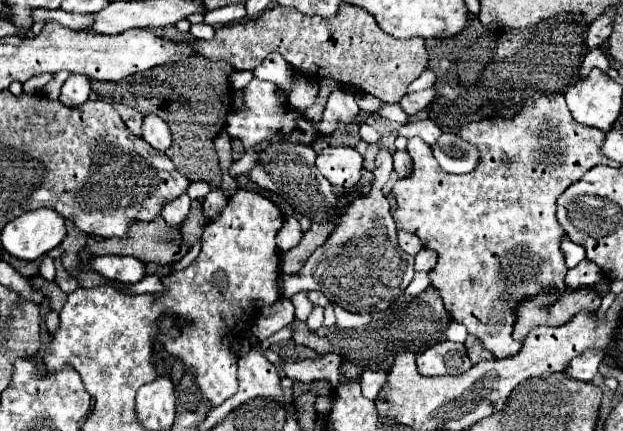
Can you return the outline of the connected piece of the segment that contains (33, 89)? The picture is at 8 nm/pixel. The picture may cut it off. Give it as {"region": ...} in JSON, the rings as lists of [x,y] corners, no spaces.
{"region":[[[36,75],[36,77],[28,79],[28,81],[24,83],[24,93],[30,93],[30,95],[40,93],[40,91],[42,91],[42,87],[44,87],[50,79],[52,79],[52,77],[46,77],[46,75]]]}

